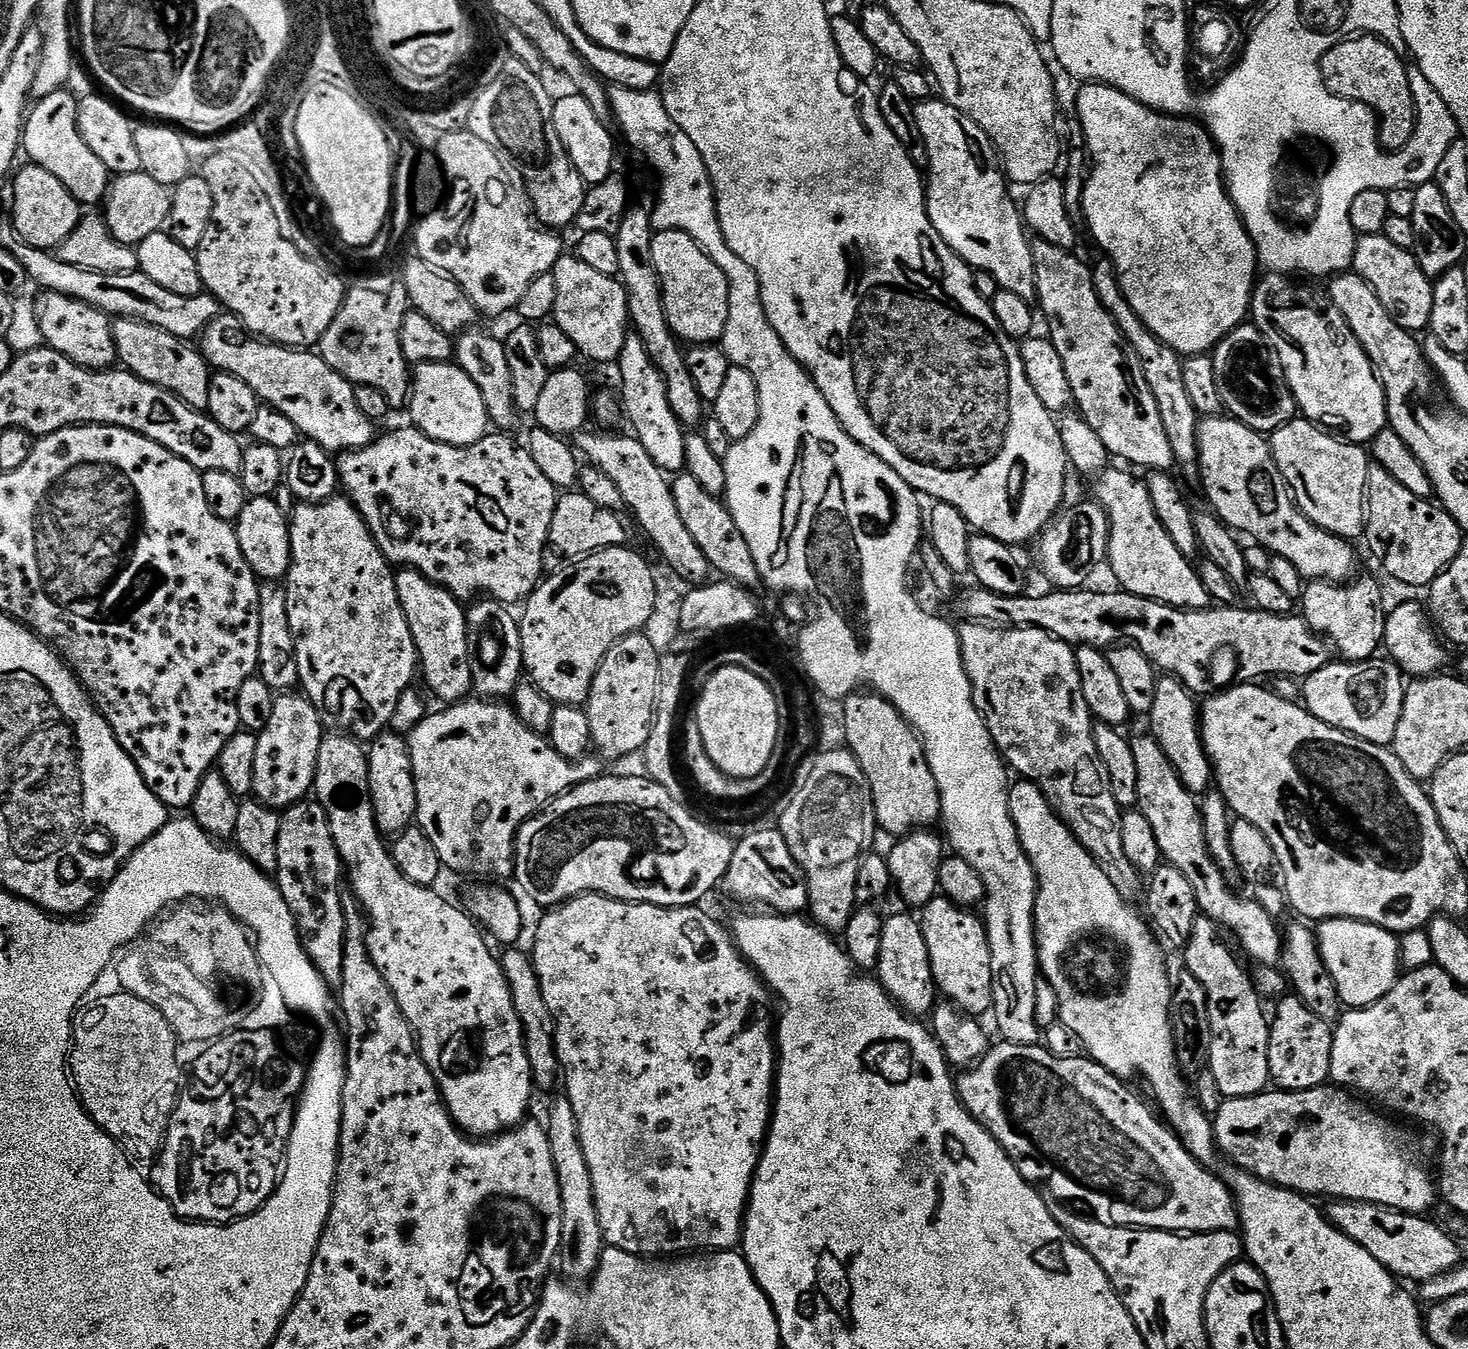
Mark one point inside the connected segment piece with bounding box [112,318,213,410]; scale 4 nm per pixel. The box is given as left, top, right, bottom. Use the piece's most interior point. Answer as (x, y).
(155, 355)

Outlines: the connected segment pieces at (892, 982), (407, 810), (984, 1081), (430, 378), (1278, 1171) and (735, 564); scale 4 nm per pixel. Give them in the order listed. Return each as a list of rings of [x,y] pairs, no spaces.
[[[896,914],[883,921],[880,931],[880,953],[874,969],[881,986],[905,1013],[931,1013],[938,1000],[938,989],[932,979],[930,950],[926,950],[926,938],[919,921],[906,914]]]
[[[385,730],[371,741],[368,753],[368,793],[374,806],[374,818],[381,833],[399,834],[416,819],[416,783],[407,739]]]
[[[1000,1042],[1000,1045],[989,1047],[983,1058],[976,1061],[971,1068],[961,1071],[955,1077],[956,1095],[969,1113],[994,1139],[1000,1144],[1018,1174],[1029,1184],[1041,1186],[1043,1191],[1056,1199],[1057,1205],[1063,1206],[1070,1212],[1086,1216],[1090,1220],[1097,1220],[1103,1224],[1111,1224],[1117,1228],[1155,1228],[1157,1232],[1174,1232],[1177,1234],[1195,1234],[1197,1232],[1226,1232],[1235,1229],[1238,1224],[1236,1201],[1223,1179],[1210,1173],[1205,1165],[1198,1163],[1180,1143],[1180,1137],[1173,1134],[1159,1119],[1152,1117],[1153,1109],[1143,1104],[1134,1093],[1128,1089],[1129,1085],[1119,1076],[1110,1074],[1100,1064],[1080,1056],[1055,1056],[1052,1052],[1040,1048],[1035,1044],[1010,1044]]]
[[[455,363],[442,364],[418,364],[410,376],[410,409],[412,408],[411,423],[419,428],[430,438],[434,438],[443,444],[453,444],[459,448],[465,448],[476,444],[483,436],[489,435],[490,421],[486,402],[482,402],[482,394],[478,386]]]
[[[1321,1086],[1319,1088],[1311,1088],[1310,1090],[1302,1090],[1301,1092],[1265,1090],[1258,1093],[1257,1096],[1247,1096],[1246,1098],[1238,1098],[1237,1100],[1225,1099],[1223,1103],[1224,1105],[1217,1110],[1216,1116],[1214,1115],[1214,1123],[1212,1125],[1212,1134],[1217,1149],[1223,1155],[1225,1152],[1232,1159],[1229,1161],[1235,1167],[1252,1173],[1259,1180],[1267,1180],[1269,1184],[1274,1184],[1282,1188],[1290,1188],[1292,1191],[1299,1192],[1309,1198],[1329,1196],[1327,1199],[1332,1202],[1347,1200],[1353,1204],[1377,1204],[1383,1208],[1393,1208],[1395,1212],[1407,1212],[1410,1216],[1424,1216],[1431,1210],[1432,1203],[1437,1203],[1438,1192],[1434,1187],[1433,1181],[1431,1184],[1428,1181],[1427,1174],[1424,1172],[1412,1172],[1412,1148],[1408,1144],[1404,1144],[1399,1130],[1391,1128],[1388,1124],[1384,1124],[1383,1118],[1378,1113],[1371,1112],[1367,1108],[1369,1105],[1363,1099],[1353,1095],[1351,1091],[1339,1086]]]
[[[687,474],[675,477],[672,493],[678,506],[678,514],[682,514],[686,530],[690,530],[690,538],[694,538],[694,542],[698,542],[698,550],[706,554],[709,569],[713,573],[721,572],[724,575],[721,577],[740,585],[741,588],[756,590],[756,587],[761,587],[760,571],[754,562],[754,554],[750,554],[750,546],[746,546],[746,538],[742,538],[742,532],[738,530],[727,503],[706,494],[706,490],[698,486],[695,478]]]

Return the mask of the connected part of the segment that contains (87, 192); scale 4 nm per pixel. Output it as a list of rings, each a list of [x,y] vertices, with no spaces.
[[[61,90],[41,96],[31,105],[24,122],[23,151],[37,168],[45,168],[82,206],[88,204],[99,205],[108,194],[110,173],[106,166],[102,166],[102,158],[86,146],[82,134],[78,130],[76,106],[78,100],[71,96],[68,90]]]

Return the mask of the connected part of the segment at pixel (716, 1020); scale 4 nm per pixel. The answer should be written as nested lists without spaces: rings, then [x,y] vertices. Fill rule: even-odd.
[[[589,894],[576,896],[551,910],[543,913],[540,925],[536,928],[536,941],[530,949],[530,957],[536,968],[538,982],[541,983],[542,996],[550,1014],[556,1023],[556,1054],[559,1067],[562,1069],[562,1086],[570,1106],[574,1108],[574,1118],[578,1124],[578,1138],[582,1144],[582,1154],[586,1154],[586,1166],[590,1168],[590,1182],[594,1188],[594,1206],[597,1210],[598,1222],[605,1245],[621,1248],[635,1256],[645,1258],[672,1258],[677,1254],[700,1254],[705,1250],[732,1250],[741,1243],[742,1223],[752,1190],[752,1177],[756,1174],[756,1165],[760,1162],[760,1154],[768,1134],[770,1115],[774,1107],[774,1077],[778,1063],[778,1052],[774,1047],[774,1012],[768,1009],[770,992],[763,980],[756,975],[751,964],[740,955],[735,943],[727,931],[724,932],[703,912],[703,907],[689,906],[686,908],[663,908],[653,904],[627,904],[624,900],[611,900],[609,896]],[[748,1024],[748,1036],[740,1036]]]

